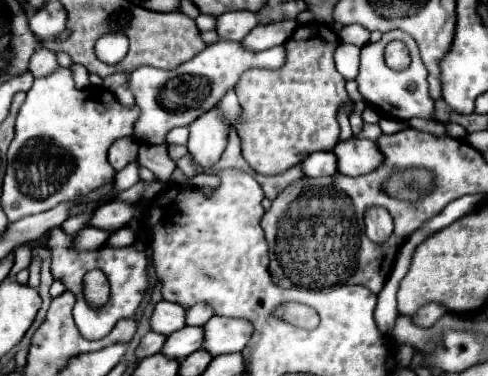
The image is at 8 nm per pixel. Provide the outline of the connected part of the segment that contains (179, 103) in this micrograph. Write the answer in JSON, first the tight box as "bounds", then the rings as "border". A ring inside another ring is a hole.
{"bounds":[131,42,285,144],"border":[[[215,42],[209,44],[197,58],[179,64],[175,70],[159,70],[153,66],[141,66],[131,76],[131,92],[141,108],[141,118],[135,126],[135,140],[141,144],[165,144],[165,136],[175,126],[189,126],[199,116],[217,106],[237,78],[251,68],[281,68],[285,62],[285,48],[275,46],[263,52],[251,52],[239,42]]]}

